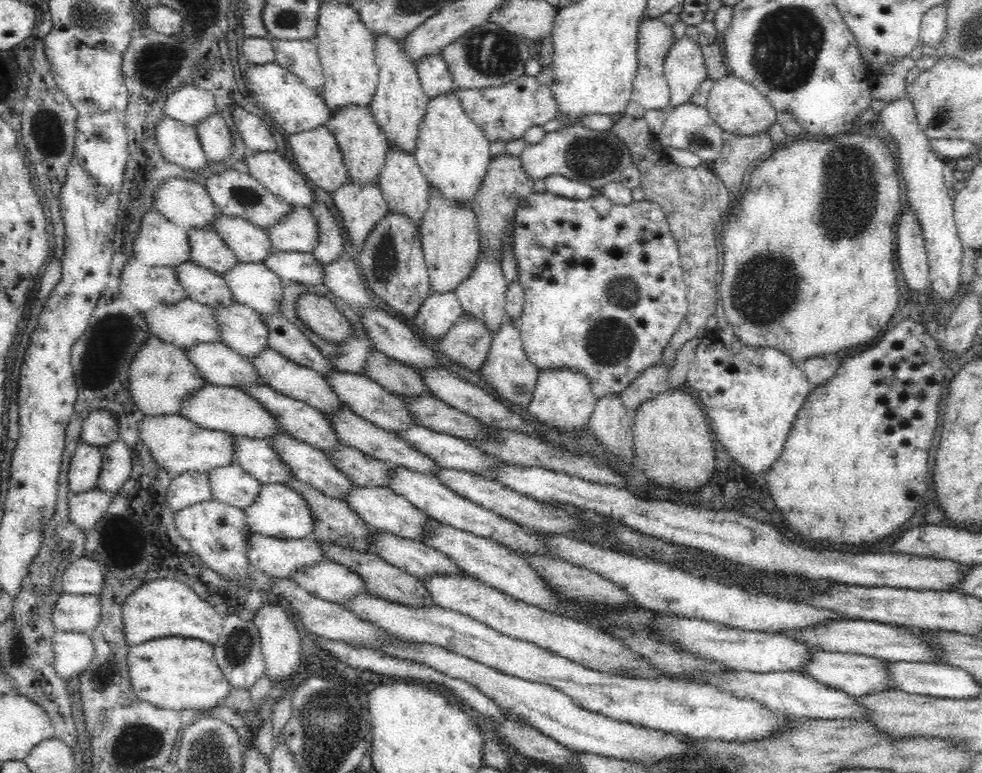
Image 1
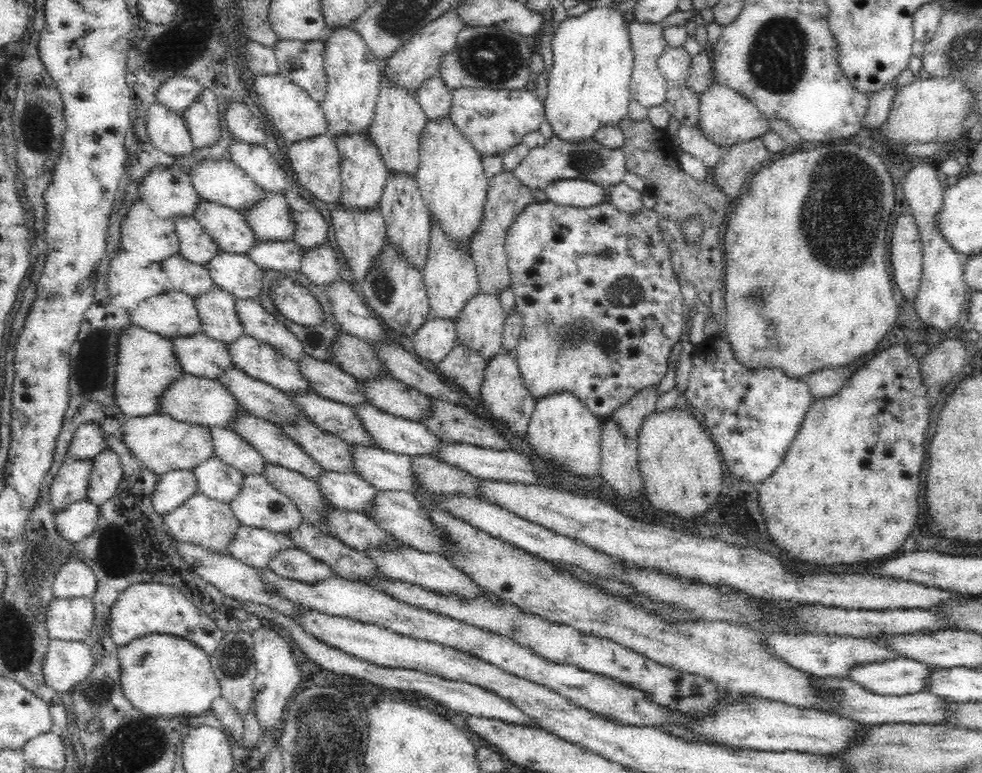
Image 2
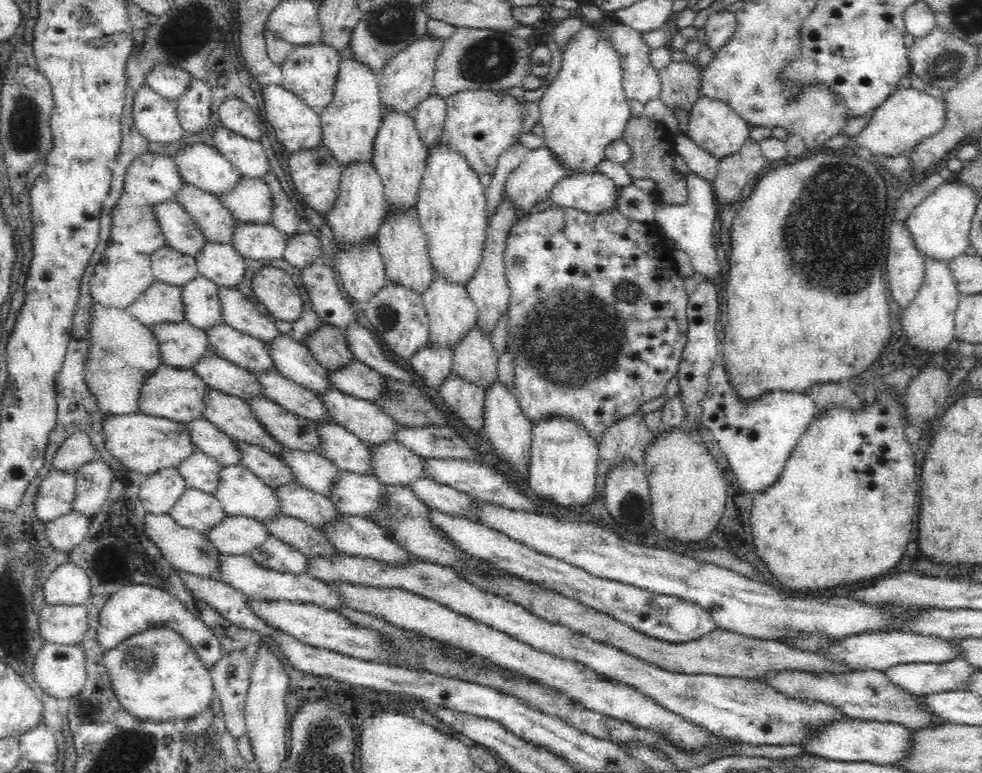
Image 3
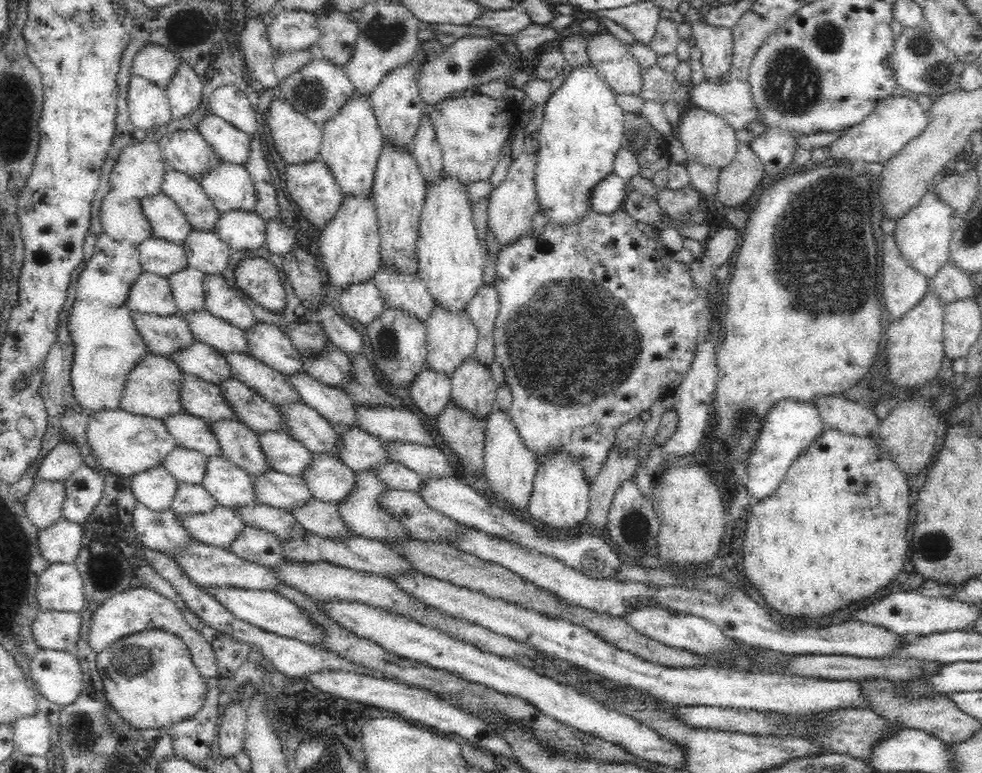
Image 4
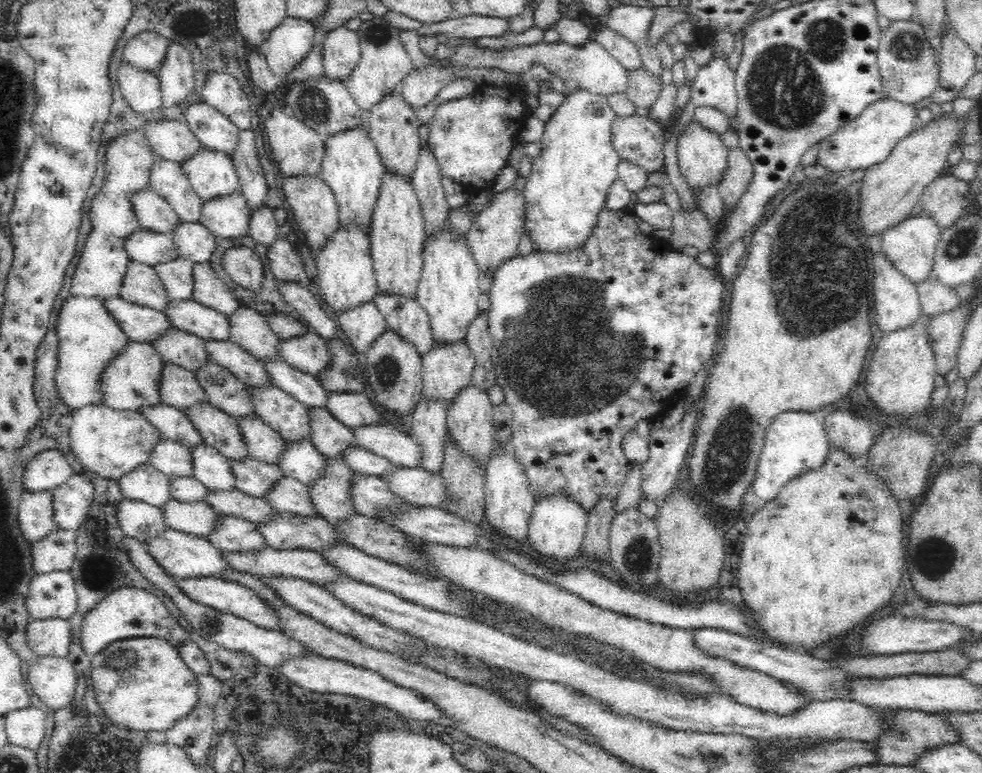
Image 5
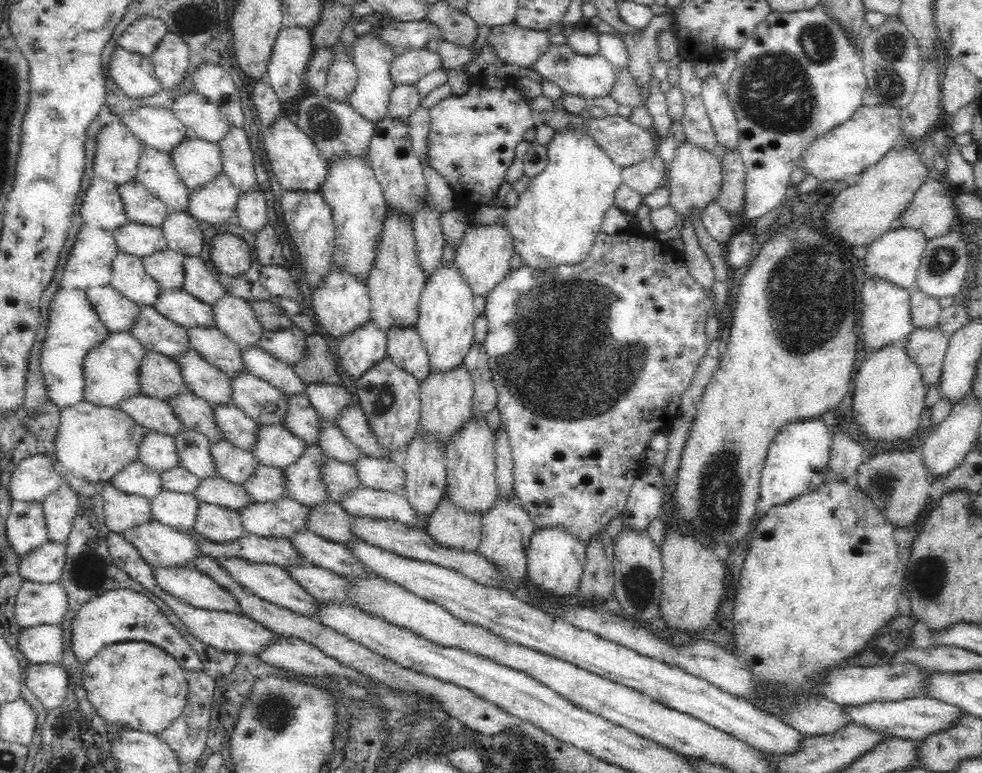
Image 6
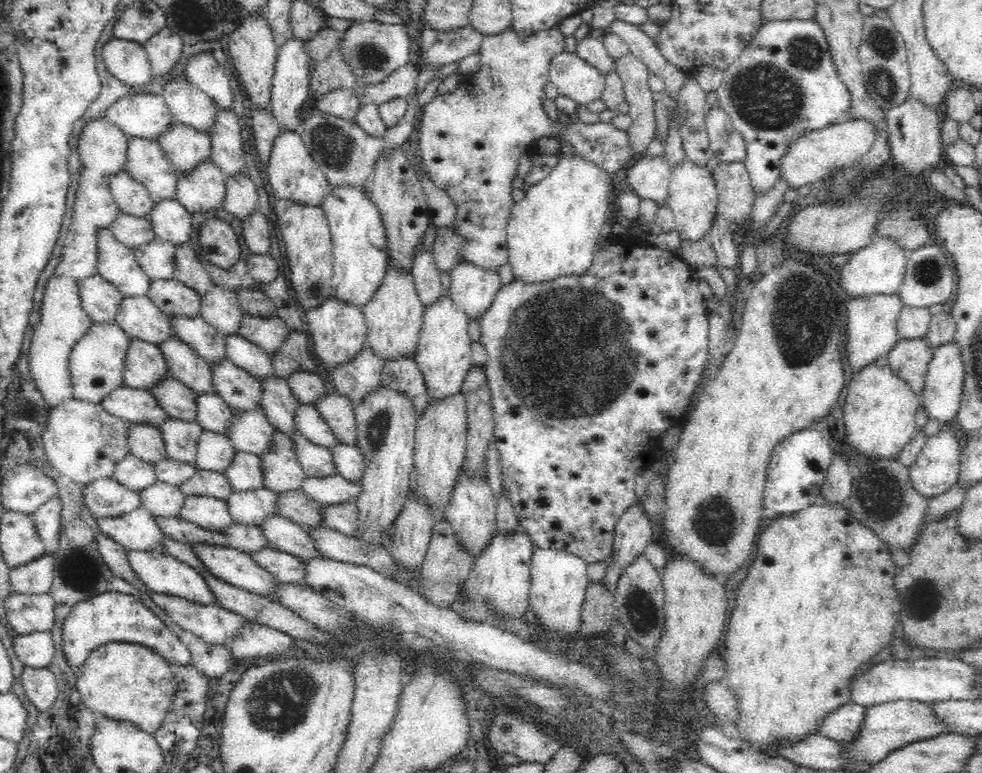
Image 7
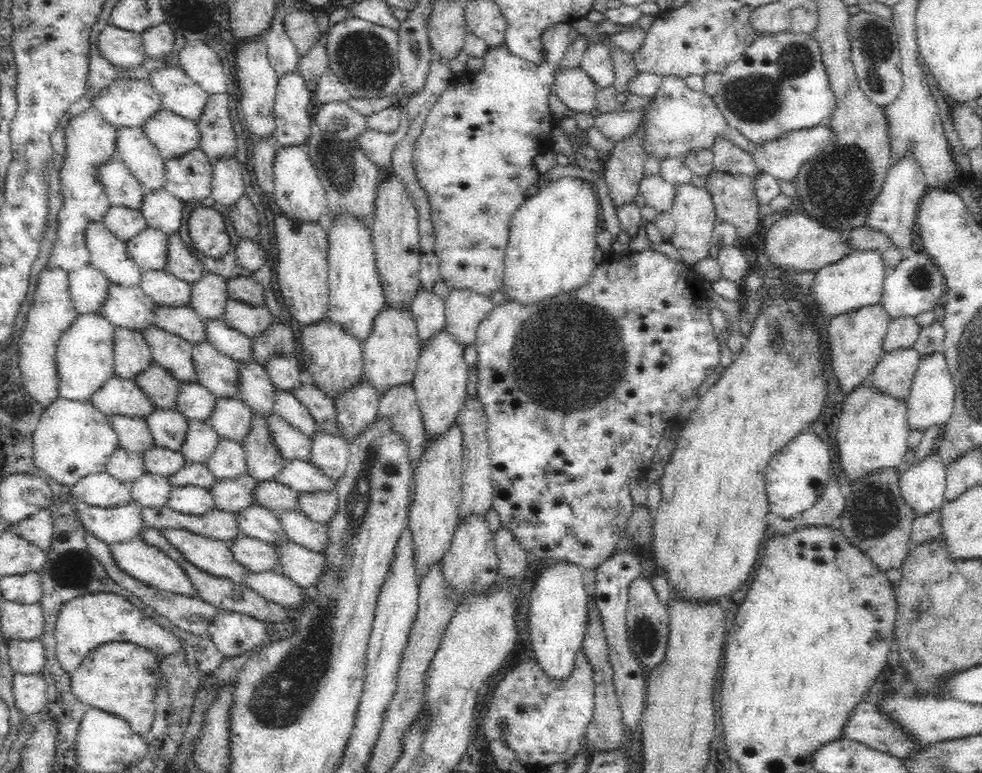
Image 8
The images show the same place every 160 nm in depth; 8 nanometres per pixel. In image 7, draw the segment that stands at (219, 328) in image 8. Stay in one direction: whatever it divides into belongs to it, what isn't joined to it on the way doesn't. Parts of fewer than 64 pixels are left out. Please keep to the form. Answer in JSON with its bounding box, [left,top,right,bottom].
[225,334,273,378]

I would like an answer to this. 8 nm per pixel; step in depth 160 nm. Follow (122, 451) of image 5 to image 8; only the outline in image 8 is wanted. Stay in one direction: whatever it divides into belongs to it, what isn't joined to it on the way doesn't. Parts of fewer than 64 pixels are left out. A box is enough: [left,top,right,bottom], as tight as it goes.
[33,398,119,487]

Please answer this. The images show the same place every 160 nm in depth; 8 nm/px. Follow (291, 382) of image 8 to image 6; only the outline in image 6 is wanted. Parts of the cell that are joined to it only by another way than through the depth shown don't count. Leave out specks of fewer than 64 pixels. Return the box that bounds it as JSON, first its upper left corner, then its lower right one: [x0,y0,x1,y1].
[302,382,353,424]

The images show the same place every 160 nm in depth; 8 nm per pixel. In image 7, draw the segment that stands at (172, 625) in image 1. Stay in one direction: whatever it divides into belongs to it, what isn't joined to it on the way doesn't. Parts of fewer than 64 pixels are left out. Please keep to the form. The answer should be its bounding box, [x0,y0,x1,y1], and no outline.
[62,592,191,667]

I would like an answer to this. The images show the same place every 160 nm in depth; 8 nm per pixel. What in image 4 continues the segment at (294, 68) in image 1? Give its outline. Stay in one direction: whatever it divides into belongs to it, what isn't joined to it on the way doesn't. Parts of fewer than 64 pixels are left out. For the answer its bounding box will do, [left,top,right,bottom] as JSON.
[277,58,355,131]

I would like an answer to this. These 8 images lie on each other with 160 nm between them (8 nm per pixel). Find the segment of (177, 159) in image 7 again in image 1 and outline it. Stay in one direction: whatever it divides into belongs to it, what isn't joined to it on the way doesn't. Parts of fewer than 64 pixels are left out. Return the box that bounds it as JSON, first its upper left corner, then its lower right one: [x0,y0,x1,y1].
[265,205,318,252]

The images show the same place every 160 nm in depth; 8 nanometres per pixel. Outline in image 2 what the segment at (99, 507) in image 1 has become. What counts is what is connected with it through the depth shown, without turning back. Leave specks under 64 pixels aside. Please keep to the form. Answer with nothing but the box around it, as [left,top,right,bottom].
[55,500,98,542]

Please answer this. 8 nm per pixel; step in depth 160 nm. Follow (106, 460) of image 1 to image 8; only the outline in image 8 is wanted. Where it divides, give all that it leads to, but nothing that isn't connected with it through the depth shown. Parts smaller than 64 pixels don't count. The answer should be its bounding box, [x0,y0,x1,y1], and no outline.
[9,508,53,551]

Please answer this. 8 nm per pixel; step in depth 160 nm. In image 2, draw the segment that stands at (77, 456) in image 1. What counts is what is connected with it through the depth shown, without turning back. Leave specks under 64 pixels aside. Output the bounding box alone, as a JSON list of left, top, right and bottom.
[48,460,91,513]

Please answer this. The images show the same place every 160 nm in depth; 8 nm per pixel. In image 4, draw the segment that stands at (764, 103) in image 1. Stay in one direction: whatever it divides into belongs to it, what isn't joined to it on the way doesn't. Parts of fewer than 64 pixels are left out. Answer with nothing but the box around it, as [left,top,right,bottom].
[678,106,736,172]

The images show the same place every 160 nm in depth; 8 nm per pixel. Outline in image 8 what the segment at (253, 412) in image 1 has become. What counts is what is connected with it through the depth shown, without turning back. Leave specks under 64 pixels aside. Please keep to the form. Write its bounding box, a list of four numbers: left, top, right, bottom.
[55,312,113,402]

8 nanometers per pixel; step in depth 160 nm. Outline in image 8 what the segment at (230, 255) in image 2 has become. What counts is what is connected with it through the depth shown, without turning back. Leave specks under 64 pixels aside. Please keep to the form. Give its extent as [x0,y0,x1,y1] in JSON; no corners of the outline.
[139,187,183,235]

